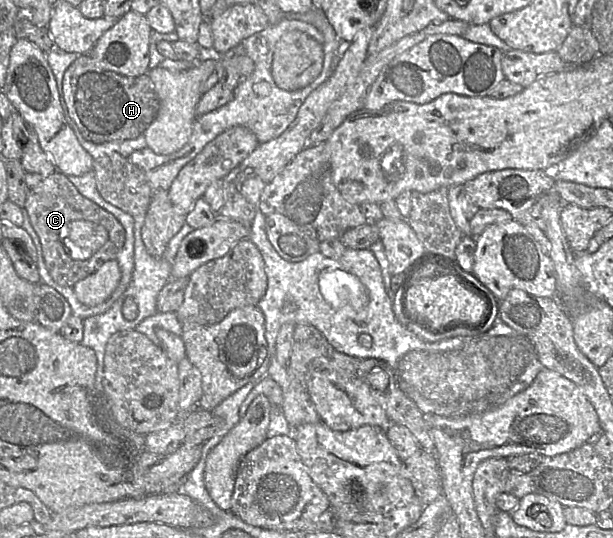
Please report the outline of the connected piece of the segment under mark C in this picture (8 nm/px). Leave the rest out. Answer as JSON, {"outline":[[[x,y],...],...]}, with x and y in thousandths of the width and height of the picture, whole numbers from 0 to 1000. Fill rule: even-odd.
{"outline":[[[100,320],[80,325],[44,322],[41,329],[44,370],[39,394],[65,442],[75,498],[86,520],[100,532],[116,533],[157,506],[171,487],[189,483],[206,446],[204,426],[192,407],[155,375],[135,364],[113,329]],[[131,411],[148,411],[170,420],[178,446],[152,472],[137,472],[124,459],[122,429]]]}

